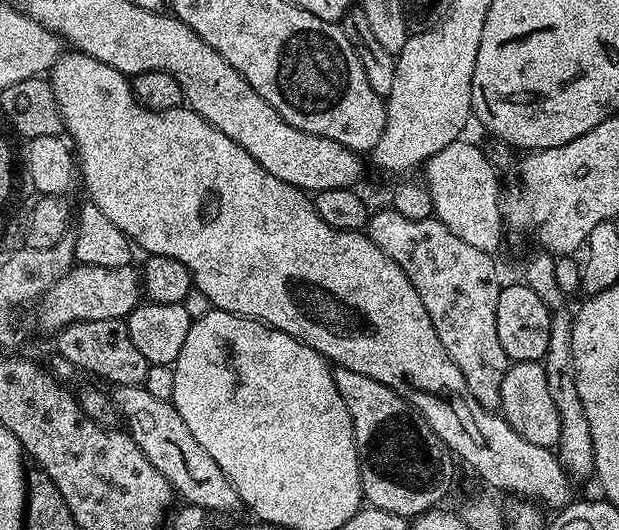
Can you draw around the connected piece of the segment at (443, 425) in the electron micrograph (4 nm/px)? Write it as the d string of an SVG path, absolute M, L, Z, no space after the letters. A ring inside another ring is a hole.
M77 52L63 53L62 57L57 58L57 60L54 61L54 69L49 71L48 81L50 87L54 89L56 104L62 113L62 124L65 133L68 135L69 141L72 143L73 149L76 151L76 166L80 171L80 182L83 182L83 184L86 185L86 190L90 193L87 194L89 201L94 202L96 208L100 208L100 212L104 212L104 216L108 216L108 220L112 220L112 224L116 224L116 228L120 228L122 235L125 236L125 238L130 239L131 243L133 243L139 251L146 250L145 253L147 255L155 254L156 256L172 256L172 260L180 260L180 264L184 264L184 266L188 268L188 272L194 280L194 289L204 292L204 295L207 296L213 309L232 312L233 314L239 314L245 318L255 318L258 322L265 322L266 325L274 326L277 330L288 332L293 338L298 338L304 344L308 344L314 349L314 351L322 355L323 358L333 363L335 367L343 366L352 372L360 372L360 376L368 376L372 380L376 380L380 384L392 388L400 395L400 397L406 399L414 409L421 412L426 423L432 428L432 432L436 432L436 436L440 436L440 440L444 440L444 444L448 447L451 454L457 456L461 461L463 458L463 460L466 461L488 485L495 486L498 490L507 490L508 493L514 494L510 496L517 496L522 500L537 500L546 508L549 508L549 506L554 506L553 508L561 508L571 501L572 495L570 495L570 485L572 485L572 479L570 475L566 473L566 469L560 464L557 453L555 453L551 447L532 444L532 440L524 440L524 436L520 436L520 432L513 430L512 427L507 424L505 418L502 417L501 413L485 410L484 407L474 399L472 392L468 392L468 384L464 380L460 368L456 368L452 356L448 356L444 344L440 344L440 336L436 336L436 328L432 328L432 320L428 316L428 308L424 308L424 300L420 300L419 294L416 293L416 288L412 288L412 280L408 280L408 276L402 271L400 264L396 264L396 260L392 260L388 257L386 253L370 239L369 233L356 230L333 230L328 224L324 224L324 220L320 220L320 216L316 212L311 195L307 193L307 191L298 190L292 184L288 184L284 180L276 180L276 176L272 176L272 172L268 172L259 162L257 162L257 160L252 156L248 156L248 152L244 152L244 148L240 148L240 144L236 144L236 140L228 140L228 136L224 136L224 132L220 132L220 128L212 128L212 124L208 124L208 120L204 120L204 116L200 116L195 110L191 110L185 105L177 106L171 110L148 109L147 106L143 106L142 103L134 97L134 88L131 79L127 77L127 75L121 74L116 68L112 68L108 64L100 64L100 60L96 60L92 56L79 54Z

